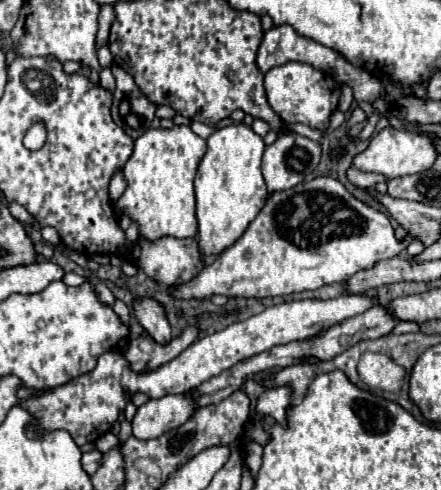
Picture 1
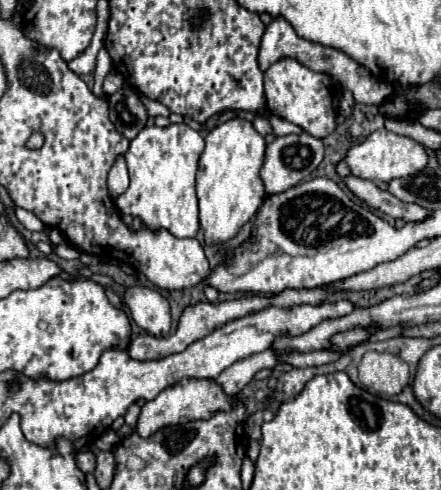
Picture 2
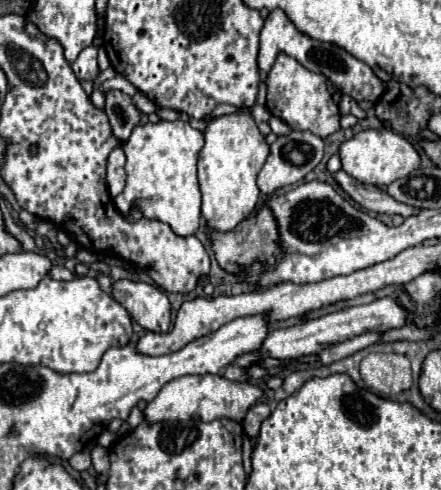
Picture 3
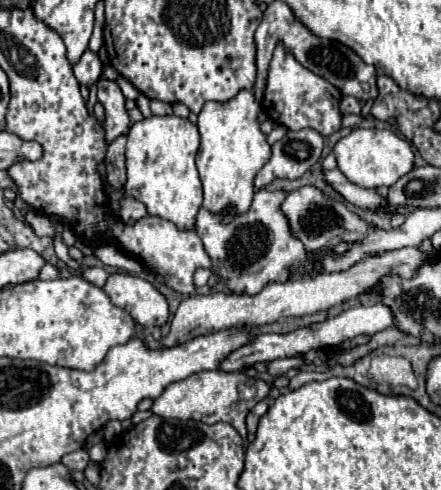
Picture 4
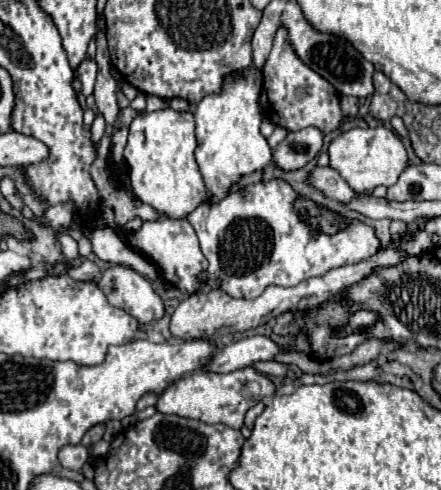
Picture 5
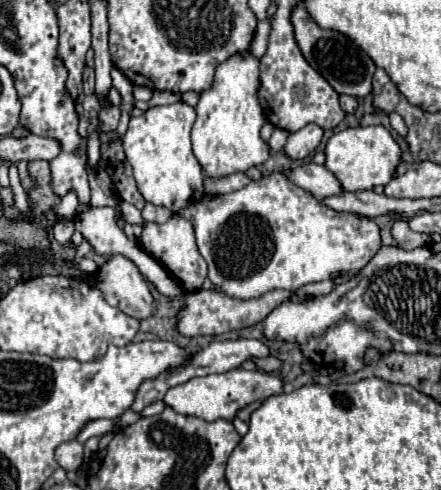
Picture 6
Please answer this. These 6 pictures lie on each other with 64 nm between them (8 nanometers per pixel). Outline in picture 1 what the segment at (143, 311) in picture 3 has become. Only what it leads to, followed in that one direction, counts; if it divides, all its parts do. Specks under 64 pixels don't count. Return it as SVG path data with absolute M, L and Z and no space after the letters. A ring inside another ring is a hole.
M144 298L140 302L134 304L134 310L136 310L136 316L138 316L138 322L146 328L146 332L158 342L158 344L168 344L172 340L172 334L170 334L170 324L164 316L164 310L158 302L150 300L150 298Z

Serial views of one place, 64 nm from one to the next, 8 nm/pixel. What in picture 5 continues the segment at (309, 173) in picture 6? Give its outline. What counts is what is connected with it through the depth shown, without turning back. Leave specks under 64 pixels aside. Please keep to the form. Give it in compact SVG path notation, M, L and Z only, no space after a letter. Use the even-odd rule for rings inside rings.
M316 166L316 170L310 174L310 184L316 186L316 188L320 188L328 198L334 198L334 200L340 200L340 202L352 202L352 200L356 200L358 196L362 196L362 194L354 192L354 190L348 186L348 182L346 182L334 168L320 168L320 166Z

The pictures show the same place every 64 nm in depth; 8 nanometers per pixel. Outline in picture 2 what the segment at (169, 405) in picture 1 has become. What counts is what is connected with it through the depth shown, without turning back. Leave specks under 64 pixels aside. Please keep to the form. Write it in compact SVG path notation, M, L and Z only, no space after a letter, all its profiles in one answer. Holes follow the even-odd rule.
M182 380L180 384L166 388L154 400L150 400L142 406L134 430L138 436L148 438L168 424L186 424L190 420L212 416L212 412L216 412L216 410L230 408L234 400L236 400L236 396L226 396L224 390L214 380Z

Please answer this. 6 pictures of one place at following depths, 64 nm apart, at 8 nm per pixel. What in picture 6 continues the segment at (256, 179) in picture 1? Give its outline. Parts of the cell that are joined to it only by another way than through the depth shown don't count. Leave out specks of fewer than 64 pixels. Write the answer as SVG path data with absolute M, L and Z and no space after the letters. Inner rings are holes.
M232 56L216 68L216 80L210 90L200 94L196 106L196 122L192 128L194 156L202 170L210 178L222 178L236 172L246 172L248 168L260 166L270 158L268 144L260 138L260 128L266 122L264 112L258 104L260 70L258 60L248 56Z

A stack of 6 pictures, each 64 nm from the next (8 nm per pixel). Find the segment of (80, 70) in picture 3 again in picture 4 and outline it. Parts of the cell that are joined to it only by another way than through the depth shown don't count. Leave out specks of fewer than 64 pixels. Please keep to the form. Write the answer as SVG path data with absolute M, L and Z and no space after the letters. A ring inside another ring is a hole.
M86 50L80 58L80 62L74 64L74 76L80 84L92 86L100 74L102 74L102 62L100 62L98 54L92 50Z

